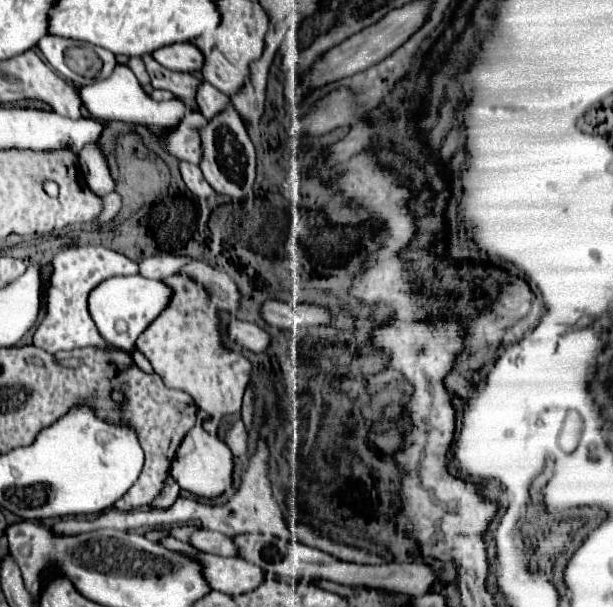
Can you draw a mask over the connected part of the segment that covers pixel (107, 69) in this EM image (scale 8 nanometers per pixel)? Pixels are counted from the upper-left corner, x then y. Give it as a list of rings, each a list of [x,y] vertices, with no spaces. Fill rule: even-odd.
[[[92,47],[98,55],[100,55],[100,59],[104,61],[104,67],[102,67],[102,71],[100,71],[100,75],[98,75],[98,79],[106,79],[110,73],[112,73],[112,69],[114,69],[114,65],[116,65],[116,59],[114,59],[114,53],[110,53],[108,49],[102,49],[102,47]]]

